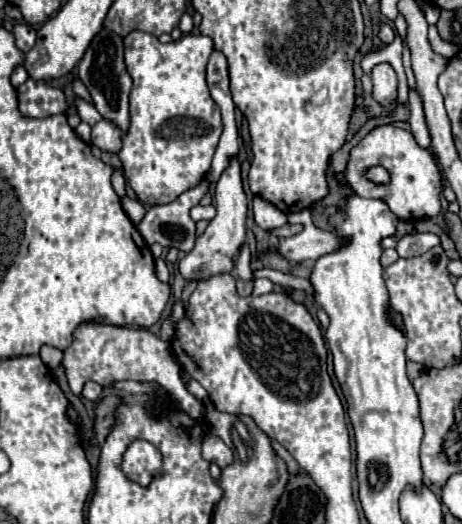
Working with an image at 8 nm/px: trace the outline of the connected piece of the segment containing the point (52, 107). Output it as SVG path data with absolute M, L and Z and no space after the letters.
M28 79L18 87L18 109L24 117L42 119L66 111L66 99L60 89L42 81Z

